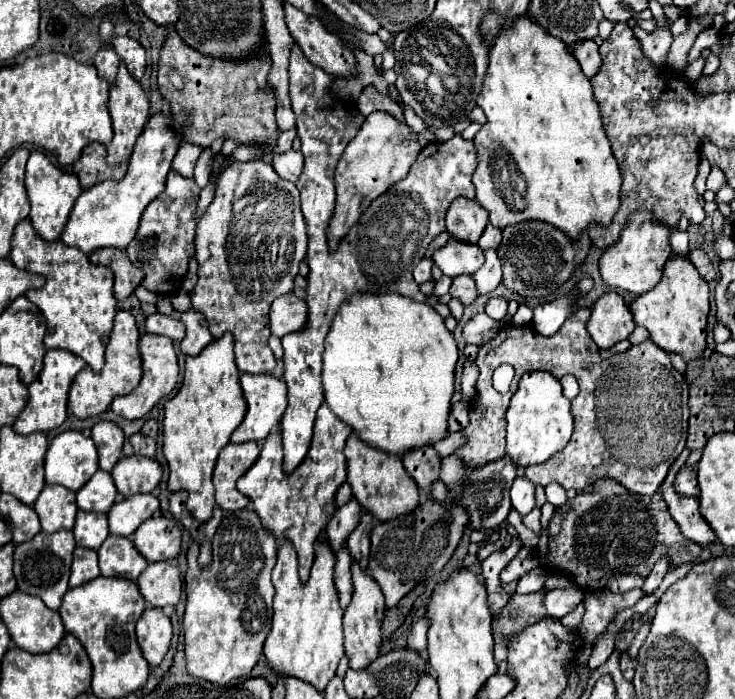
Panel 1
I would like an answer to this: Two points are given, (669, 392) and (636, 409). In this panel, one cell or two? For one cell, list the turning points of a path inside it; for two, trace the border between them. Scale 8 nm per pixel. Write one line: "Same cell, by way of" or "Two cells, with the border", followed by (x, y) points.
Same cell, by way of (649, 391)

